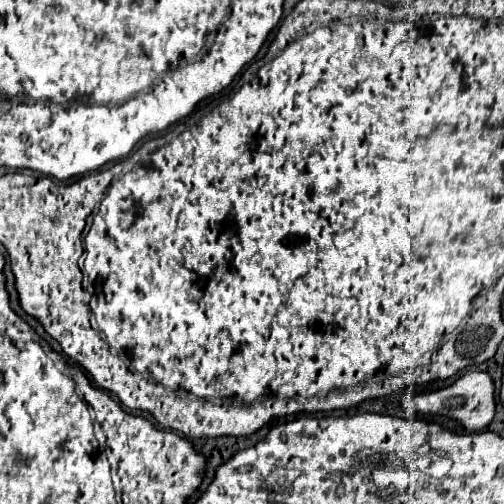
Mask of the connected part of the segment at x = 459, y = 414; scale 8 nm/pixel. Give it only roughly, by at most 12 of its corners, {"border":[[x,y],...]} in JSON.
{"border":[[468,371],[444,389],[401,394],[406,417],[444,415],[482,431],[496,413],[494,381]]}

